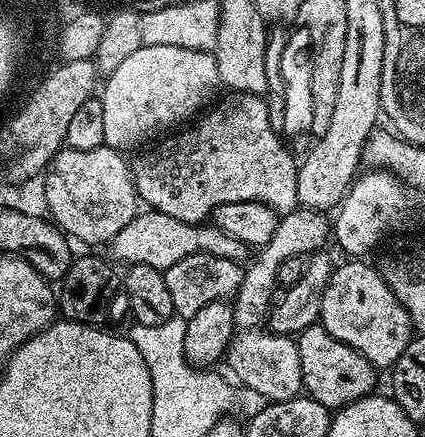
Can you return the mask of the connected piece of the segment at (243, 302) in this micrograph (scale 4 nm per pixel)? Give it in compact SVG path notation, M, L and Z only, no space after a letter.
M294 208L291 214L282 214L276 228L272 232L272 240L257 251L258 259L251 261L245 267L240 288L234 294L232 305L234 308L234 324L239 331L252 330L261 327L267 321L268 311L272 306L270 289L275 289L278 268L289 258L302 258L321 251L322 246L332 234L332 222L325 213L305 208Z

